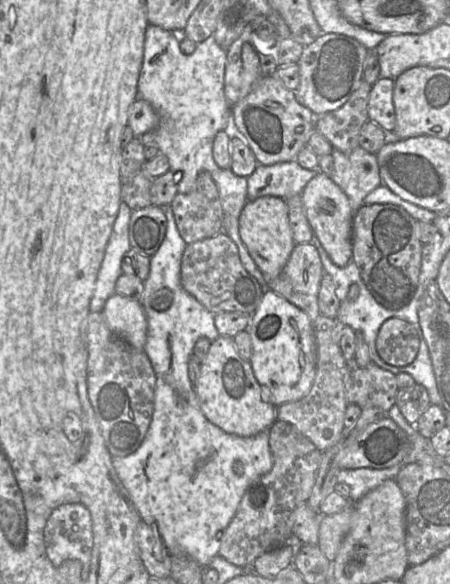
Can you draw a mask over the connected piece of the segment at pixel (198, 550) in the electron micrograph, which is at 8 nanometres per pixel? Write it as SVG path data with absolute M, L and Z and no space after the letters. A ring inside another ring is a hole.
M172 207L160 208L164 209L167 219L166 233L160 248L150 257L149 275L144 282L144 292L139 300L148 324L144 352L156 375L154 411L147 433L138 449L125 457L112 457L112 466L140 519L156 528L168 552L173 555L187 555L199 565L207 567L218 555L220 535L235 515L245 490L252 482L272 469L273 457L269 446L269 430L251 437L229 434L212 424L199 407L194 386L188 376L189 359L193 356L198 339L207 338L212 342L220 334L215 326L215 315L190 295L181 284L181 261L187 244L179 234ZM163 287L172 291L174 302L168 310L157 310L153 308L151 295ZM237 461L243 466L241 475L237 475L233 470L233 465Z

